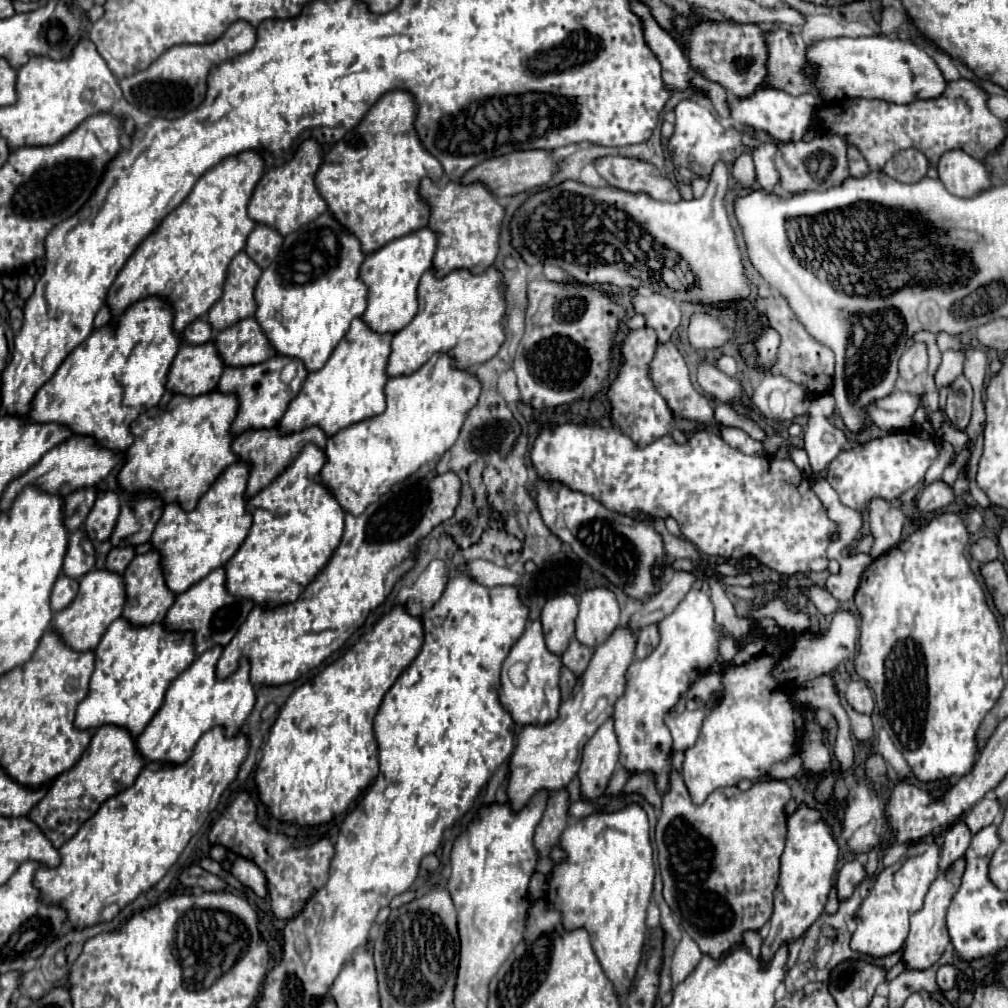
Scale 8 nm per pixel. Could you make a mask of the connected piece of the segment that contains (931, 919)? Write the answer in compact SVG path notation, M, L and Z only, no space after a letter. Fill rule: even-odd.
M957 860L943 876L939 874L935 878L935 882L931 884L927 896L925 896L925 906L915 912L911 916L911 932L905 940L905 946L903 946L903 962L905 962L905 968L913 968L913 970L925 970L929 966L933 966L941 954L945 952L947 944L949 944L949 934L947 934L947 926L945 926L945 914L947 914L947 908L951 904L951 898L953 894L957 892L959 884L961 884L961 874L965 870L965 860Z

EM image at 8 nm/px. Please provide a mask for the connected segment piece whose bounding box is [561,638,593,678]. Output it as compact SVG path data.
M573 638L571 644L569 644L569 648L563 652L561 658L563 658L563 666L567 666L579 678L585 672L585 668L589 666L591 656L593 656L593 650L587 648L587 646L583 646L583 644L579 644Z

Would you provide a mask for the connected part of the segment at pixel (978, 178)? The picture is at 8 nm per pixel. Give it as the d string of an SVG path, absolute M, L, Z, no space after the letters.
M961 150L945 152L937 170L945 188L955 196L969 198L977 196L977 192L985 192L985 188L991 188L991 176L985 164Z

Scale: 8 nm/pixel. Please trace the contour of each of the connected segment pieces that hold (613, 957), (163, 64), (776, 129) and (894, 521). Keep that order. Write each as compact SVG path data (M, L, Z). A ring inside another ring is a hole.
M637 804L625 806L613 814L605 814L605 812L591 814L565 828L559 840L559 848L565 852L565 858L553 866L547 900L549 904L553 904L553 908L561 912L561 924L565 924L569 932L573 928L585 928L589 932L595 956L603 966L605 976L613 982L617 996L623 996L629 992L633 984L633 976L641 962L645 930L647 930L645 916L647 916L647 906L651 902L653 878L655 878L647 814Z
M237 20L215 42L173 46L159 60L155 60L145 72L137 72L129 78L119 80L123 96L137 110L149 112L151 116L161 116L161 118L169 118L169 120L181 118L205 100L209 70L233 56L249 52L249 48L253 48L253 44L255 44L255 36L257 36L255 28L249 22Z
M763 88L745 98L729 98L727 104L729 104L731 118L735 122L739 122L743 126L751 126L753 130L768 132L781 142L796 142L803 138L809 128L809 124L813 120L813 112L817 112L817 108L819 108L819 98L813 96L811 92L807 92L803 96L791 96L777 88Z
M883 500L871 502L869 524L871 524L871 532L875 536L875 544L871 550L873 558L901 542L903 522L905 522L903 510L893 508L893 506L889 506L889 502L883 502Z

